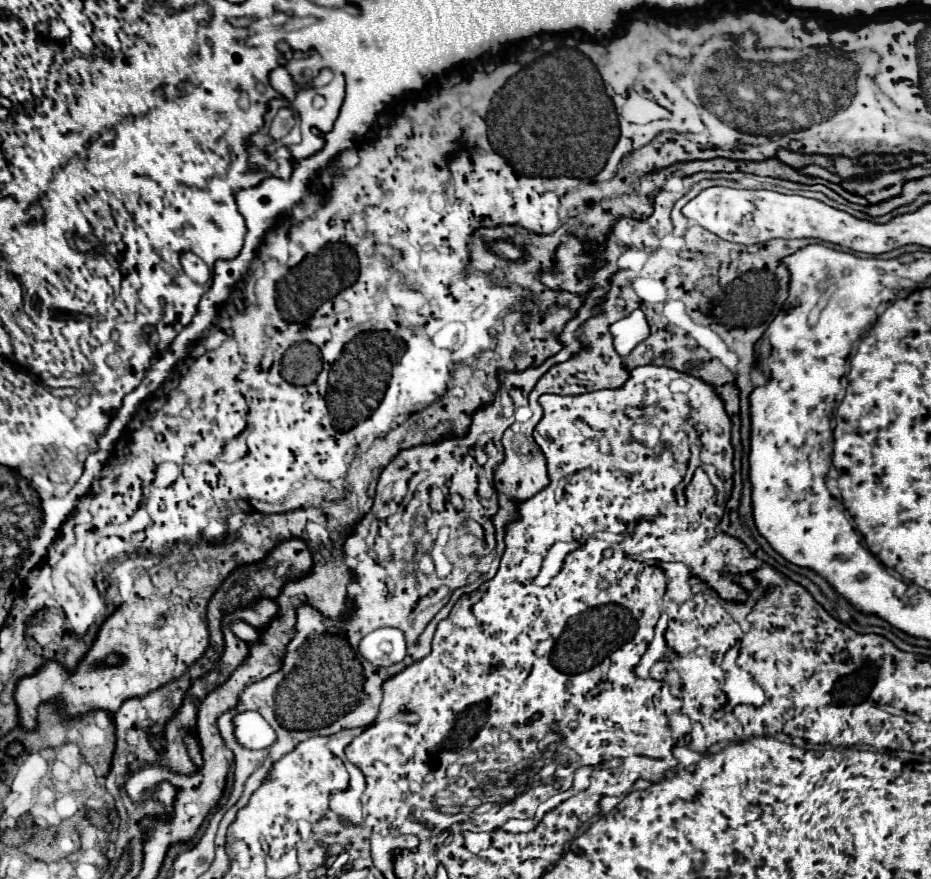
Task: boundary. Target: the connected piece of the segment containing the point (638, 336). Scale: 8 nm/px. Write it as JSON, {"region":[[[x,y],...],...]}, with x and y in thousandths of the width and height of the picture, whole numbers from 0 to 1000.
{"region":[[[681,353],[677,359],[657,369],[655,378],[660,382],[660,396],[664,403],[679,400],[679,396],[696,385],[696,366],[692,362],[692,355]]]}

